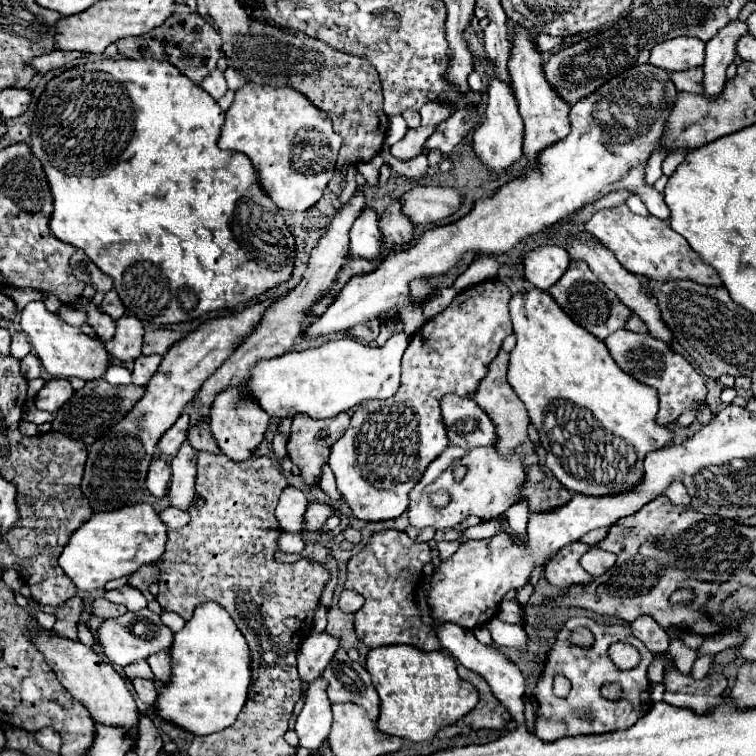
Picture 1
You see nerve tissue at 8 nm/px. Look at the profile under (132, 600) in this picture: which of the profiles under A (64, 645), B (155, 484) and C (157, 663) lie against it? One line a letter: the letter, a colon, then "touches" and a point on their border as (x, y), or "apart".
A: apart
B: apart
C: apart

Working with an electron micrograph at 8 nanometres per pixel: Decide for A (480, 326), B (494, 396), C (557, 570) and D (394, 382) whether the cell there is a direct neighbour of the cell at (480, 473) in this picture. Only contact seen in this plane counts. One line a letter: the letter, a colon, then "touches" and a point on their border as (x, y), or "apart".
A: touches (422, 476)
B: touches (510, 452)
C: apart
D: apart

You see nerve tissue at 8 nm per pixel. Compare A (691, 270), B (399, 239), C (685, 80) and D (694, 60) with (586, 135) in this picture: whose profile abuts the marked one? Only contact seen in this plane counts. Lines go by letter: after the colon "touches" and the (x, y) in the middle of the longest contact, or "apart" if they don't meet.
A: touches (658, 217)
B: touches (384, 240)
C: touches (672, 81)
D: touches (658, 67)

